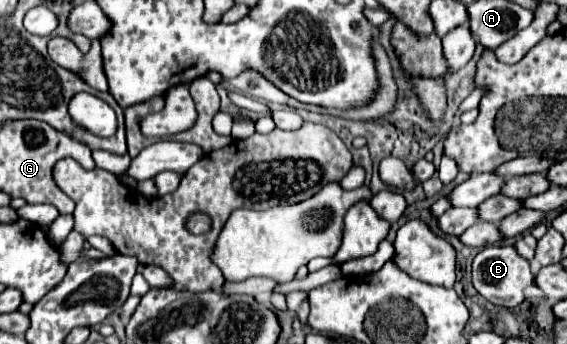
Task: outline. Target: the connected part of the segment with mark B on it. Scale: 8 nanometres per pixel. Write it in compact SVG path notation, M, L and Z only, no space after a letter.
M492 244L486 246L482 252L472 262L472 284L482 294L484 298L490 298L488 302L496 306L506 306L506 308L516 308L526 300L524 290L534 284L534 274L530 270L530 262L524 260L514 246L502 246L502 244Z

